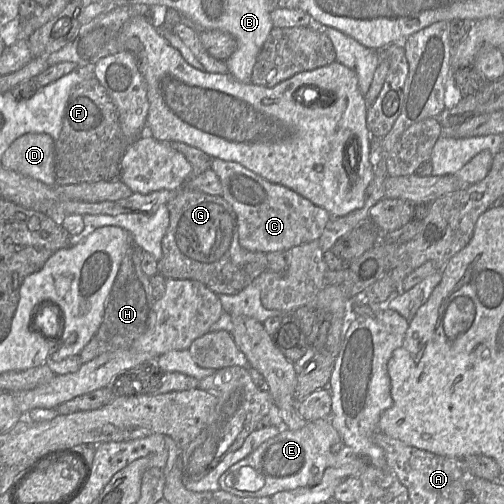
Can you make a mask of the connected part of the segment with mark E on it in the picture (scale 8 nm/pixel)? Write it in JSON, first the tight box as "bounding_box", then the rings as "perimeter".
{"bounding_box":[219,419,365,497],"perimeter":[[[330,419],[308,421],[299,430],[285,429],[269,438],[250,455],[229,468],[219,479],[220,490],[240,497],[271,497],[277,492],[292,490],[318,482],[329,468],[356,467],[361,473],[365,461],[342,440]]]}

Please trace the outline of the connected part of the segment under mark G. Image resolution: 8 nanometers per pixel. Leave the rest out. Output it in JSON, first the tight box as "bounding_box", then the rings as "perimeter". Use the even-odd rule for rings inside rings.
{"bounding_box":[158,185,267,295],"perimeter":[[[184,185],[167,204],[170,223],[162,240],[158,274],[166,279],[190,279],[203,283],[217,295],[237,294],[267,269],[263,252],[252,252],[239,244],[237,216],[222,197]]]}

